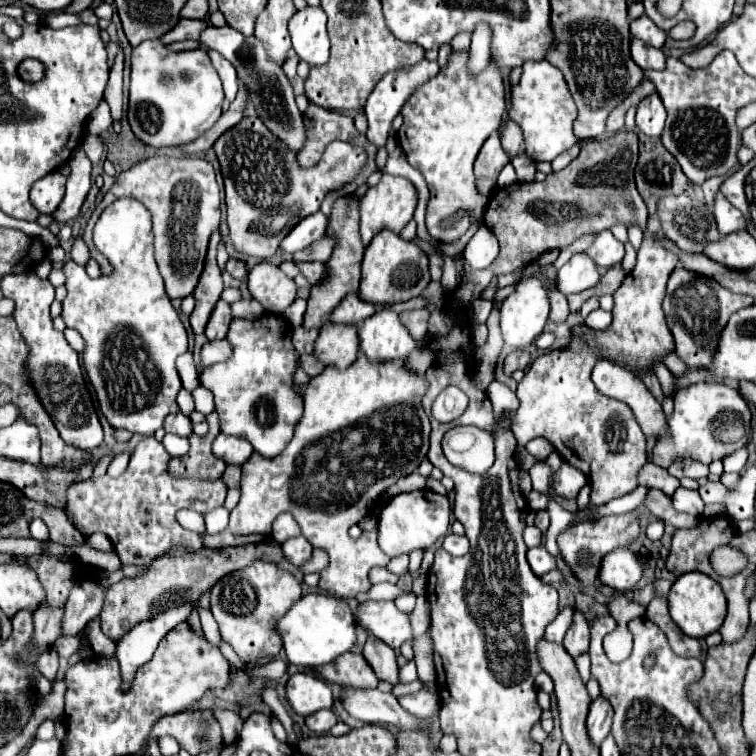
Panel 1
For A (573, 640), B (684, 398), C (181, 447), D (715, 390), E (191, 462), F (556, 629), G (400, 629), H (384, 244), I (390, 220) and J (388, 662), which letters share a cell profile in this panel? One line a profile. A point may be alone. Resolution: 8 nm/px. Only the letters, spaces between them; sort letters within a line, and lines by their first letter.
A
B D
C
E
F
G
H
I
J

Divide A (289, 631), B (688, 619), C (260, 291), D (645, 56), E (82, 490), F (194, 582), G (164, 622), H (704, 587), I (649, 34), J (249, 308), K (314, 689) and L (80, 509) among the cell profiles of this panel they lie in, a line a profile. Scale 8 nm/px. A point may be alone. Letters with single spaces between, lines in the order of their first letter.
A
B H
C
D
E L
F
G
I
J
K

